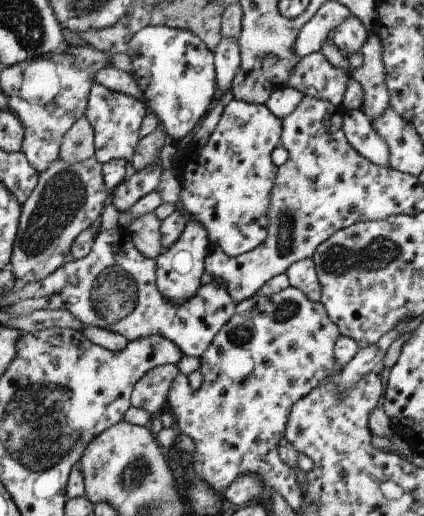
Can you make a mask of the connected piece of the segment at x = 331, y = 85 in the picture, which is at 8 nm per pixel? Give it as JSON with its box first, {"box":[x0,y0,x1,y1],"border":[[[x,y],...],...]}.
{"box":[285,52,349,107],"border":[[[320,52],[298,59],[289,73],[285,85],[302,95],[329,101],[337,107],[343,105],[349,70],[333,66]]]}

